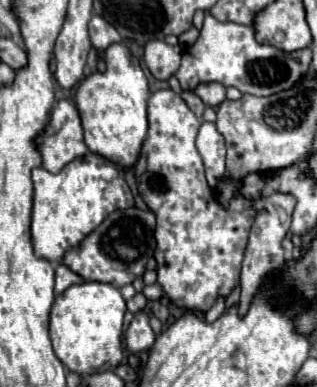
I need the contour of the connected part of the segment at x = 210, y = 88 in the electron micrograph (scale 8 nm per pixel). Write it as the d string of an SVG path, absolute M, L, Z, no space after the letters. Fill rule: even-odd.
M204 83L194 89L194 93L208 105L208 107L218 107L226 99L226 87L220 83Z

